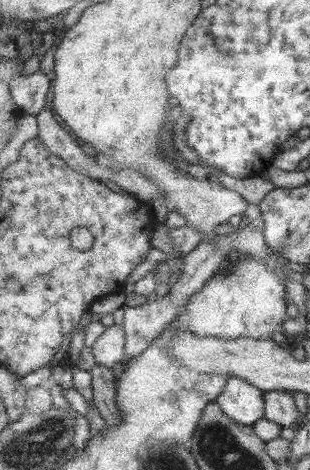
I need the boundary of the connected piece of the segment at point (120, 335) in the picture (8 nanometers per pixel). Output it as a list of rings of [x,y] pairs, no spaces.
[[[113,324],[97,340],[92,353],[96,361],[110,368],[119,366],[127,358],[127,332],[124,324]]]

